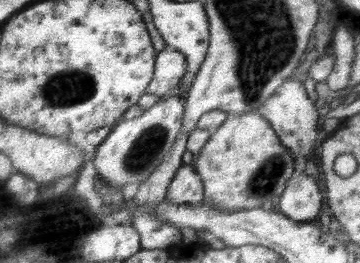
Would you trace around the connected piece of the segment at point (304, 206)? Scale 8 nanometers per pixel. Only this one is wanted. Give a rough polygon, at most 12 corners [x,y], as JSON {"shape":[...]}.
{"shape":[[291,178],[279,210],[297,221],[321,210],[321,190],[313,178]]}

